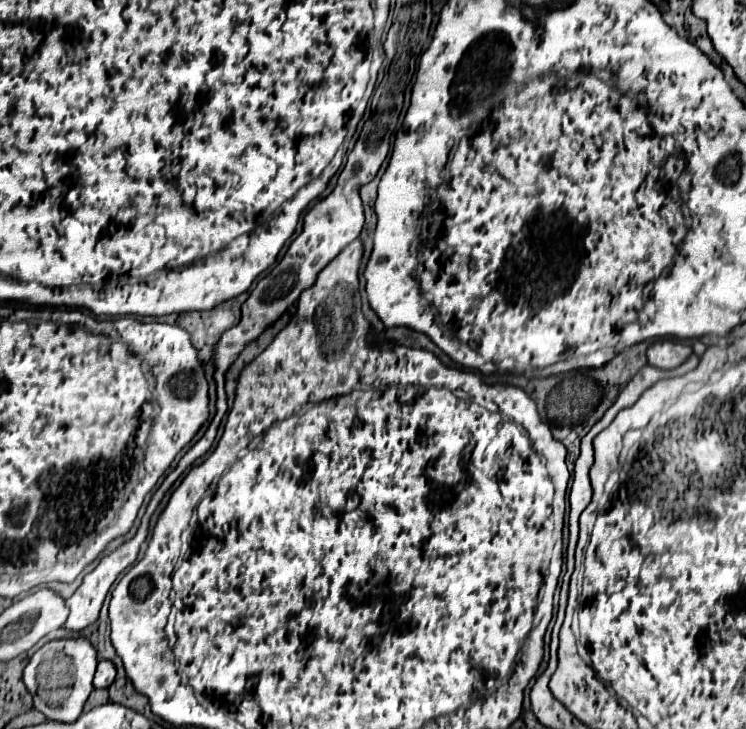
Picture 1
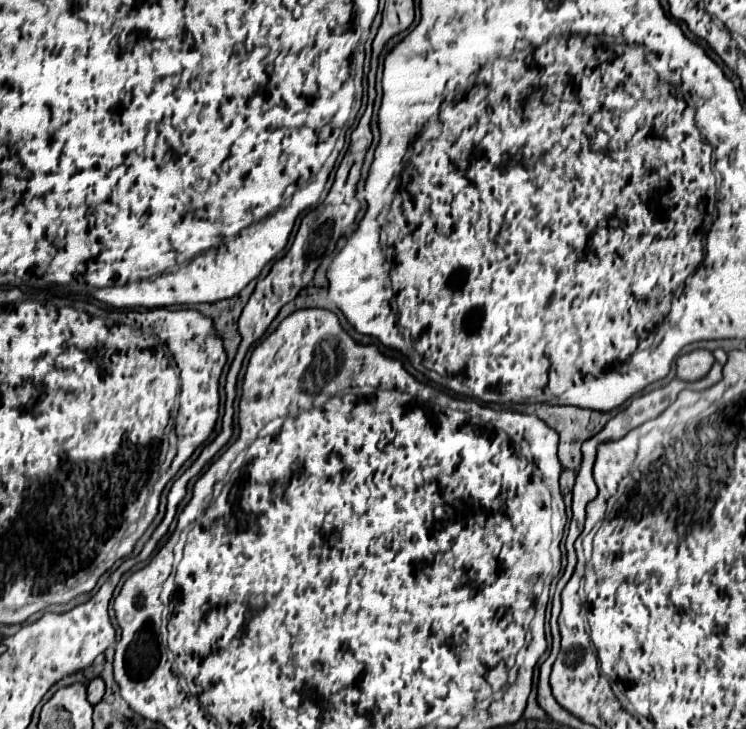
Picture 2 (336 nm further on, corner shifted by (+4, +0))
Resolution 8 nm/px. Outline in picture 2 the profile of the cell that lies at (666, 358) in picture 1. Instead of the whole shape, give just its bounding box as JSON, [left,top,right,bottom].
[677,350,715,382]

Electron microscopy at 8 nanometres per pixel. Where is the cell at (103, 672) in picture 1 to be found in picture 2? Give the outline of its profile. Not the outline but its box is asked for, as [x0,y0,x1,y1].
[87,678,105,704]

